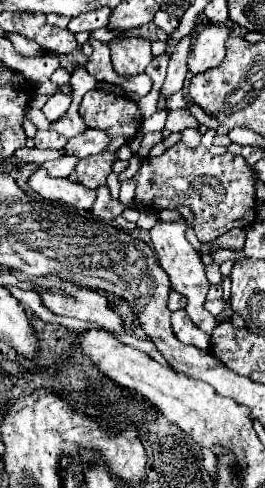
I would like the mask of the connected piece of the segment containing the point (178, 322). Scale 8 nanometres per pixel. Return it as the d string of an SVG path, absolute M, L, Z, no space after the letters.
M184 308L172 312L172 330L176 338L182 340L184 344L194 344L196 348L202 348L202 350L210 348L210 336L204 334L200 328L196 328L196 324L192 324Z

